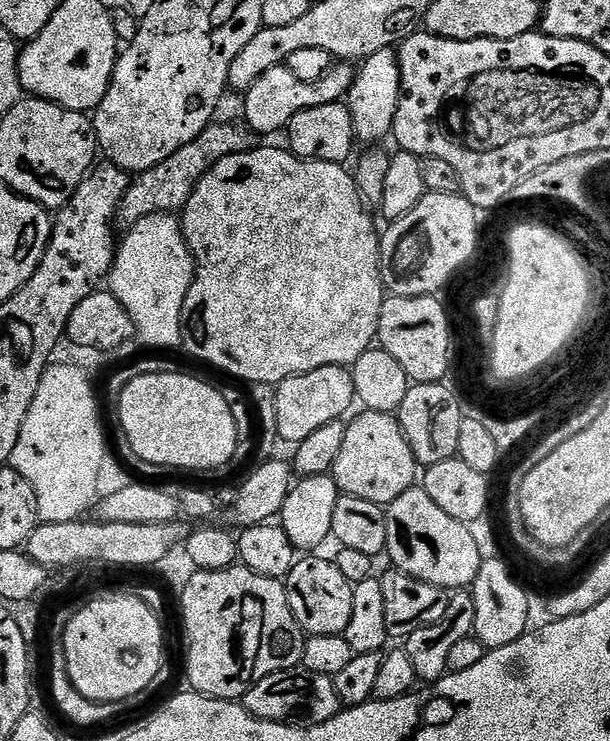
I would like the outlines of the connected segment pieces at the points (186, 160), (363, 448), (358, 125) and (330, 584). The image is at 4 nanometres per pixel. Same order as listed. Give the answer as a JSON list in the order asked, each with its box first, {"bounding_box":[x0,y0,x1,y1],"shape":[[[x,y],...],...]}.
[{"bounding_box":[119,122,257,226],"shape":[[[237,122],[237,124],[211,123],[189,145],[182,146],[177,153],[171,154],[170,158],[159,162],[153,169],[139,173],[129,183],[128,190],[120,203],[119,219],[125,220],[125,225],[131,226],[150,214],[179,213],[187,204],[190,194],[194,194],[198,182],[218,161],[222,158],[230,158],[234,154],[249,152],[251,148],[257,147],[257,144],[257,133],[243,122]]]},{"bounding_box":[330,410,418,506],"shape":[[[367,410],[361,413],[347,421],[342,451],[338,453],[338,462],[334,462],[330,475],[343,495],[366,498],[366,502],[387,506],[417,483],[418,465],[402,434],[400,421],[393,413]]]},{"bounding_box":[346,47,401,146],"shape":[[[395,47],[377,50],[355,69],[346,103],[352,115],[357,141],[361,145],[376,146],[380,144],[379,140],[389,139],[392,136],[392,127],[394,126],[394,118],[398,114],[401,90],[400,54]]]},{"bounding_box":[283,554,352,636],"shape":[[[308,554],[297,559],[296,565],[283,581],[286,598],[294,618],[308,636],[342,636],[350,626],[352,609],[352,585],[342,578],[342,570],[331,560],[323,560],[320,554]]]}]

